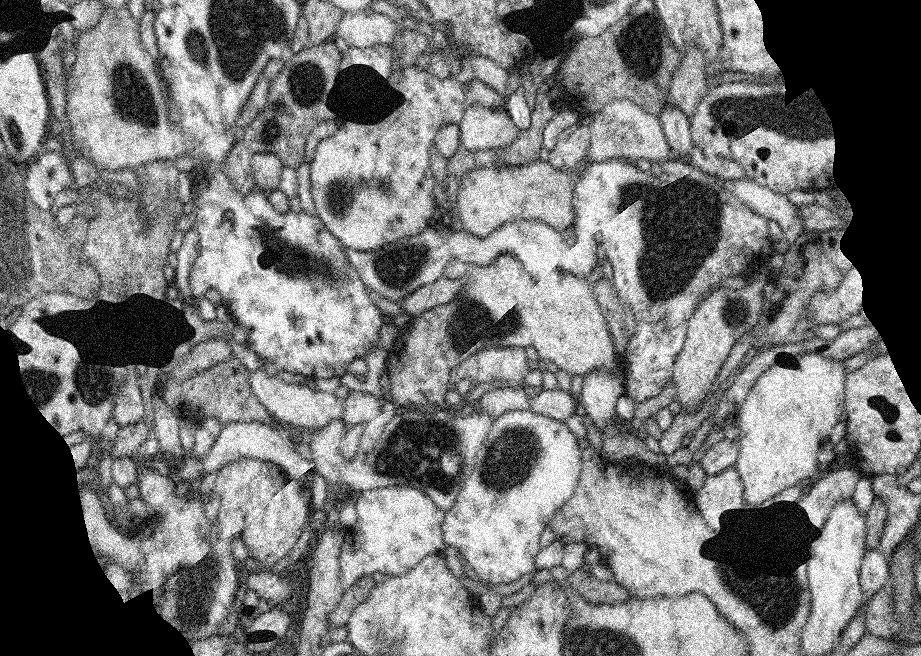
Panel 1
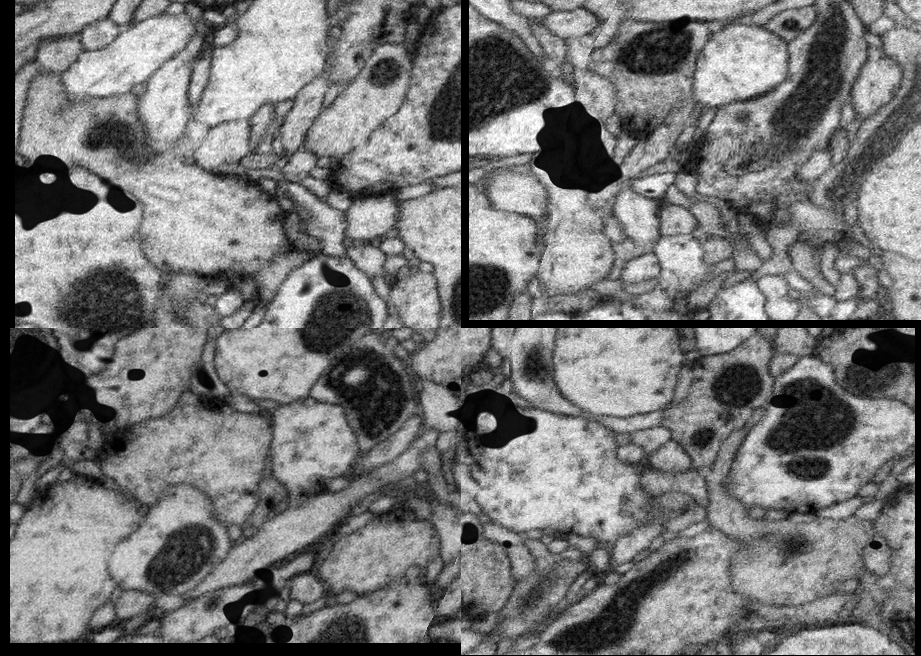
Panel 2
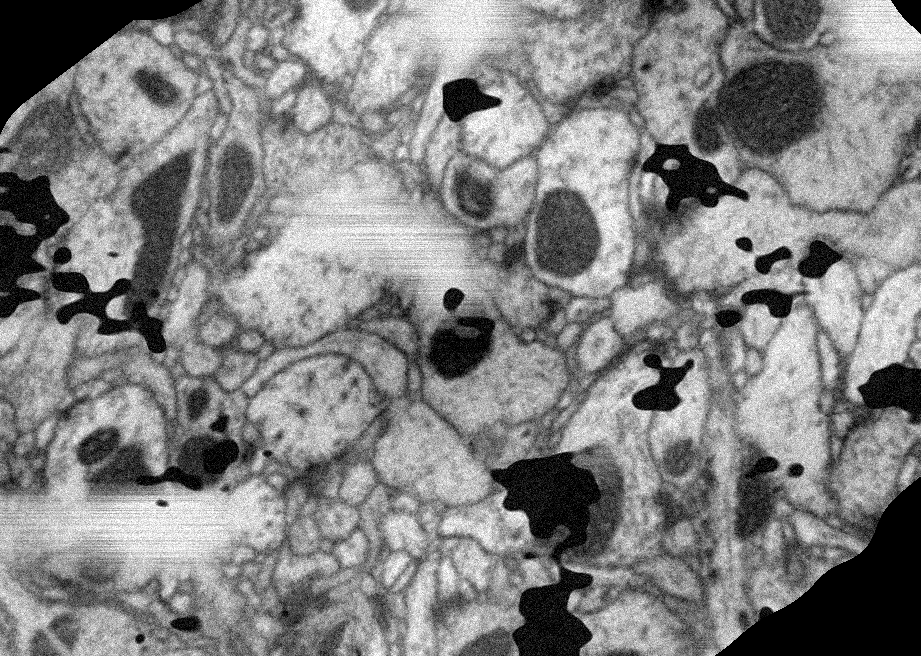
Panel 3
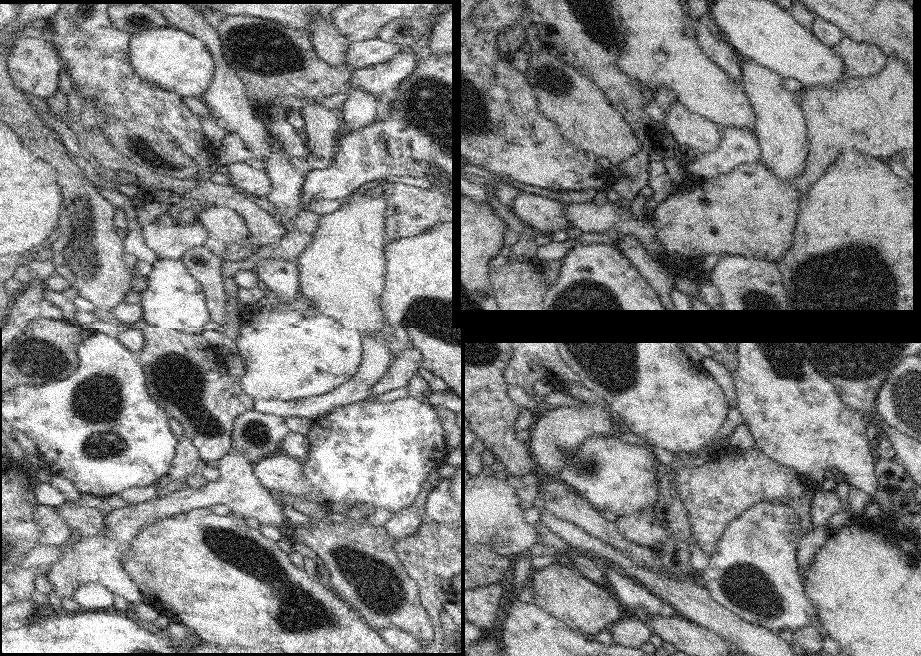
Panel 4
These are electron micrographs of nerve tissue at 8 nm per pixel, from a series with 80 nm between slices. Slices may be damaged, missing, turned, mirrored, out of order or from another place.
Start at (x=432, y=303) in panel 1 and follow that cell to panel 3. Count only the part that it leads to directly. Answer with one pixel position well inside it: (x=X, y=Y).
(x=400, y=330)

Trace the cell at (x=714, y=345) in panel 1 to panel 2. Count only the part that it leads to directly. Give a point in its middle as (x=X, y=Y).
(x=372, y=97)

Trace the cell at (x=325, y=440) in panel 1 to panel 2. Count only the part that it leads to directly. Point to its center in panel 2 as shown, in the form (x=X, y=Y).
(x=300, y=525)

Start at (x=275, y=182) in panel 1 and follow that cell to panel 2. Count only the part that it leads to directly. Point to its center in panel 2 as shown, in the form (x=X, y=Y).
(x=669, y=459)

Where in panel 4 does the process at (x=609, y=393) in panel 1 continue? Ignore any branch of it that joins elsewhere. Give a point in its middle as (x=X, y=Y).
(x=546, y=214)

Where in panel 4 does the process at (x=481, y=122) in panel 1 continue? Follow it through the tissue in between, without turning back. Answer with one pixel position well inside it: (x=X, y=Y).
(x=288, y=182)

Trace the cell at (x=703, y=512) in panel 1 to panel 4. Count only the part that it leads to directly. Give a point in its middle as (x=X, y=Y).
(x=691, y=130)

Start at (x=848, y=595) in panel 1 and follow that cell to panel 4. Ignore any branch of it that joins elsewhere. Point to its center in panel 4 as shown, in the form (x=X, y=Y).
(x=762, y=31)

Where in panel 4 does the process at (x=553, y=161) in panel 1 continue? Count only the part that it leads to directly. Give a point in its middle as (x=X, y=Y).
(x=322, y=123)

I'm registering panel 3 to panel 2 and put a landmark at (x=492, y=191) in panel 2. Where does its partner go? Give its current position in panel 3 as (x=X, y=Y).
(x=513, y=431)

